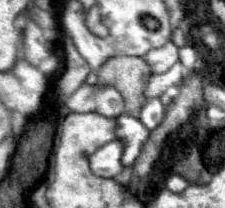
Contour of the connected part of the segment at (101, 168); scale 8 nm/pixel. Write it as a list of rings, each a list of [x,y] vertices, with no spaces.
[[[114,139],[100,147],[92,157],[90,157],[90,169],[98,177],[116,177],[122,173],[122,153],[124,153],[124,143],[122,139]]]

